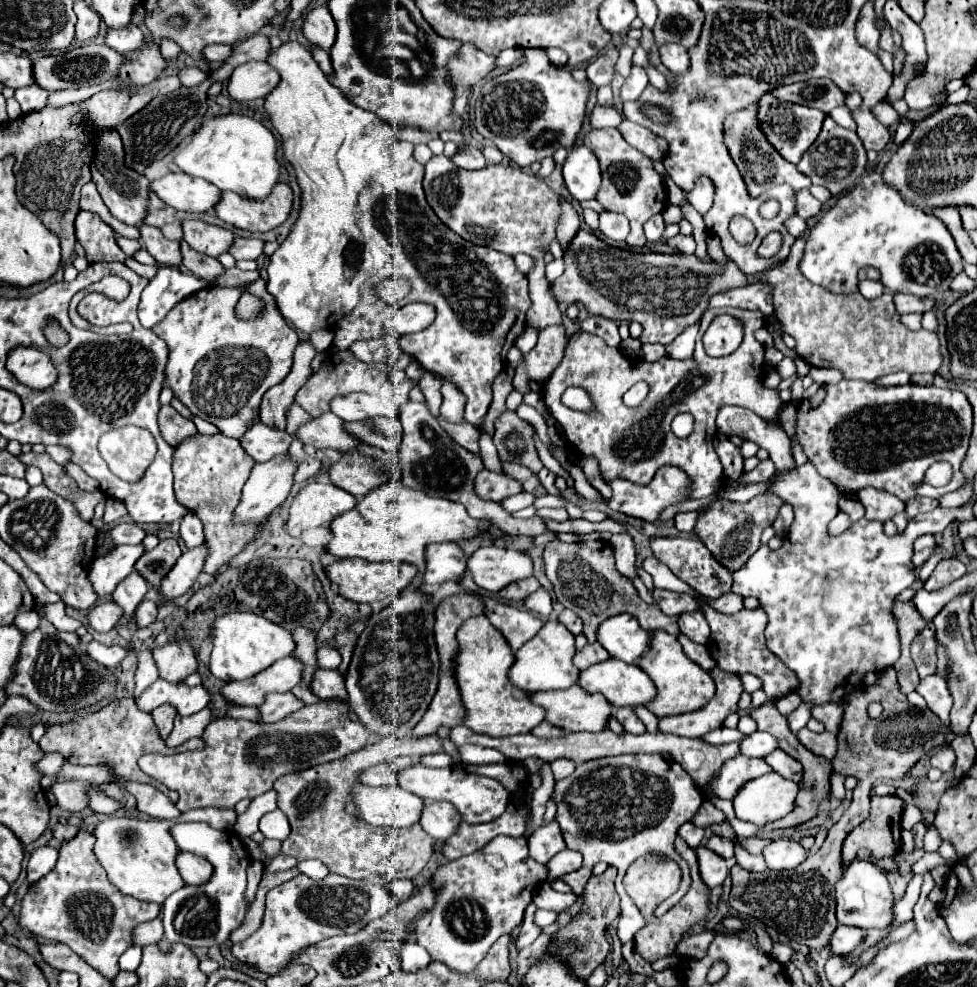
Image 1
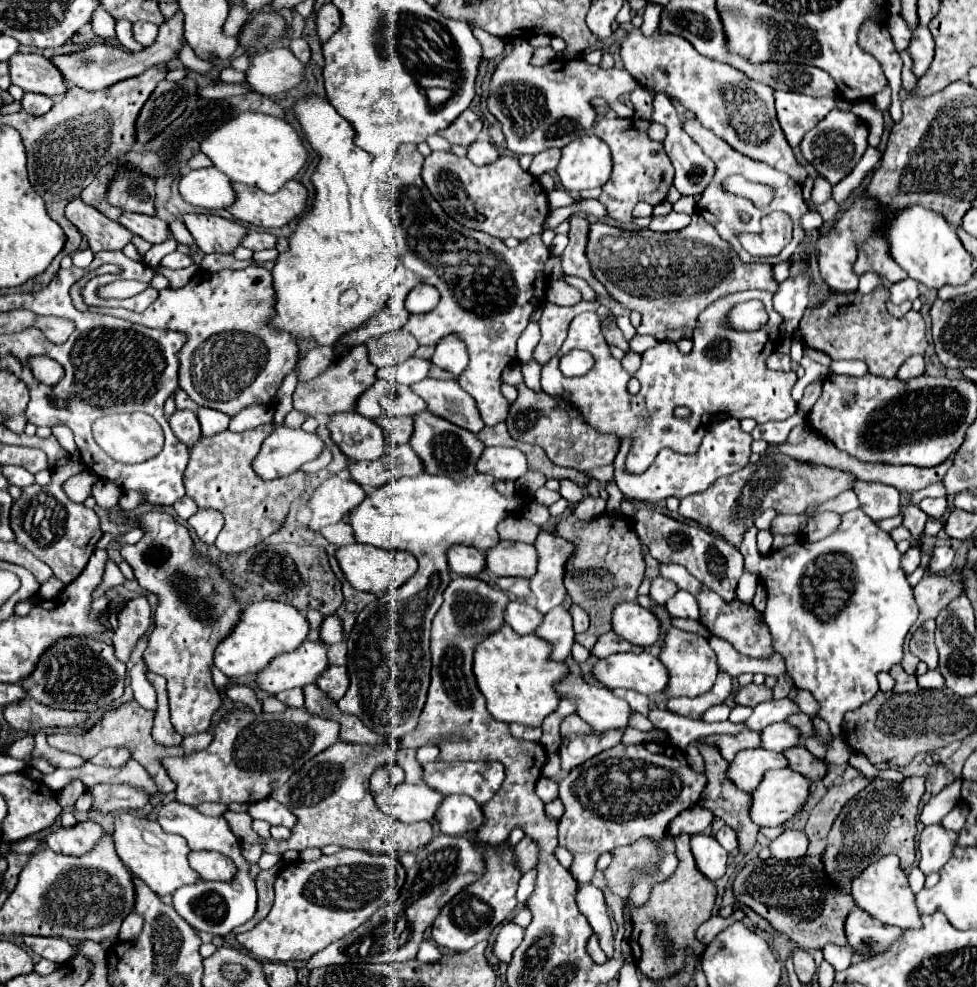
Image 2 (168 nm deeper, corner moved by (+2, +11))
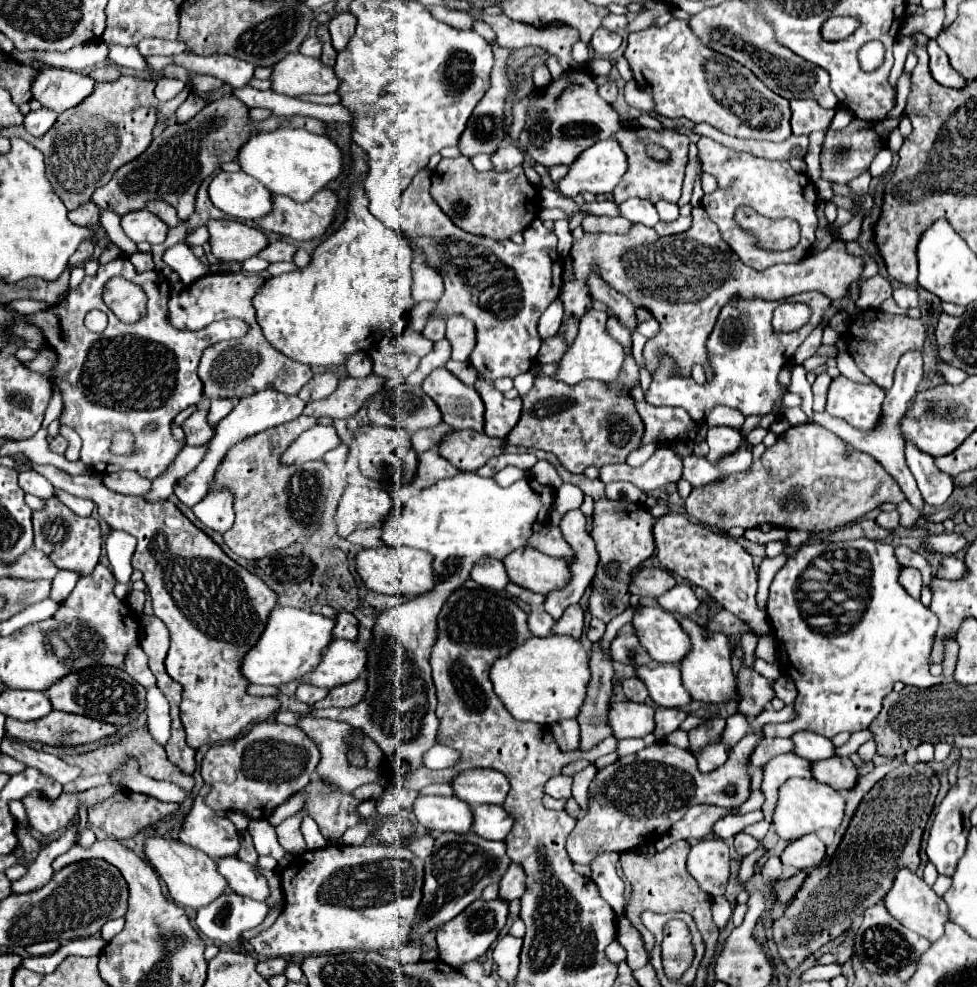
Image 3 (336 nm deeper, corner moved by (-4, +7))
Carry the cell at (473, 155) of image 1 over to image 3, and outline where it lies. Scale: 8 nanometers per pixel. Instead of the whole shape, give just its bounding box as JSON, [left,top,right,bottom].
[491,144,525,172]

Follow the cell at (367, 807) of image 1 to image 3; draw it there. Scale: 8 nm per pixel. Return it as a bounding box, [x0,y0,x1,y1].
[413,796,473,832]

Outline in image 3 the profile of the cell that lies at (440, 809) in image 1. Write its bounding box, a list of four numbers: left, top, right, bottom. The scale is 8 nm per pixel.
[473,804,513,840]

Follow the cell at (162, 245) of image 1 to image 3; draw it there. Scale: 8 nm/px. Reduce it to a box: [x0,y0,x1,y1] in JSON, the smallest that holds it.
[121,210,167,244]

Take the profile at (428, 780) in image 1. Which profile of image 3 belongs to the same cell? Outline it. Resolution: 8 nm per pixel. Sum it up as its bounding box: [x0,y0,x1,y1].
[451,768,509,806]

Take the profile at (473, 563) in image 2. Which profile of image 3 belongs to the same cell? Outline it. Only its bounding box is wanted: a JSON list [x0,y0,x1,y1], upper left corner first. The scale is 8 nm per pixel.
[471,558,509,590]

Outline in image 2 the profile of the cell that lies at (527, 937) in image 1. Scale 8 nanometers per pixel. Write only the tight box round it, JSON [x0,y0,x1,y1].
[493,922,525,962]

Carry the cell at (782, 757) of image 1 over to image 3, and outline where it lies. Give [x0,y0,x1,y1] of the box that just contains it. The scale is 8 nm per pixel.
[811,758,857,792]

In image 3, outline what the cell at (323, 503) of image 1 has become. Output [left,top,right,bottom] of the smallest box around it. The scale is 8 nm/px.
[337,486,393,536]

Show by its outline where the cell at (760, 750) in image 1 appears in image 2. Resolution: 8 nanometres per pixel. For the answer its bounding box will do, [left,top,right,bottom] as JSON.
[761,722,799,752]

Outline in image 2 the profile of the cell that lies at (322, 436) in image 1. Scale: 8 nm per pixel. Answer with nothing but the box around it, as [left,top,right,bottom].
[327,412,385,460]

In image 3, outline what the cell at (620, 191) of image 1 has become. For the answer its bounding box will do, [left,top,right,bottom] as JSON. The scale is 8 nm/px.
[613,126,689,204]

